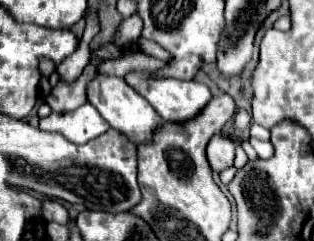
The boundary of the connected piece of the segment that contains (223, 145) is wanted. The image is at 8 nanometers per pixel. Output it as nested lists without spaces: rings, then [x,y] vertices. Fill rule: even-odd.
[[[214,134],[208,142],[208,162],[212,166],[214,174],[220,174],[222,170],[230,168],[234,164],[234,144],[230,140],[224,140],[224,136]]]

